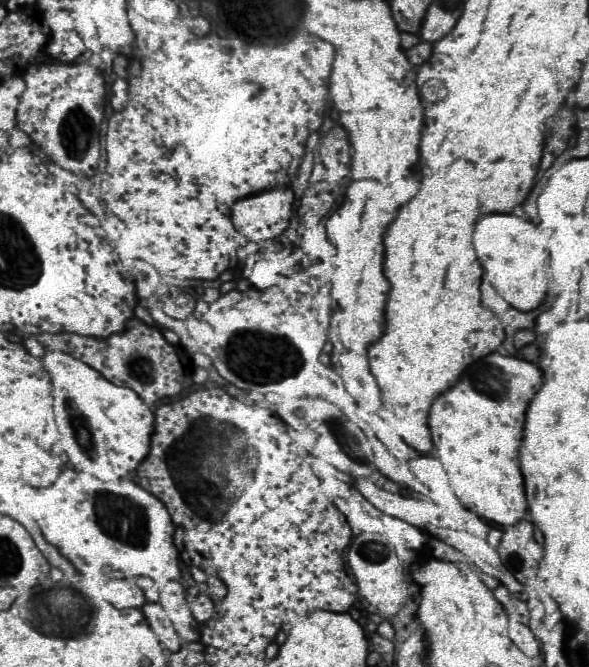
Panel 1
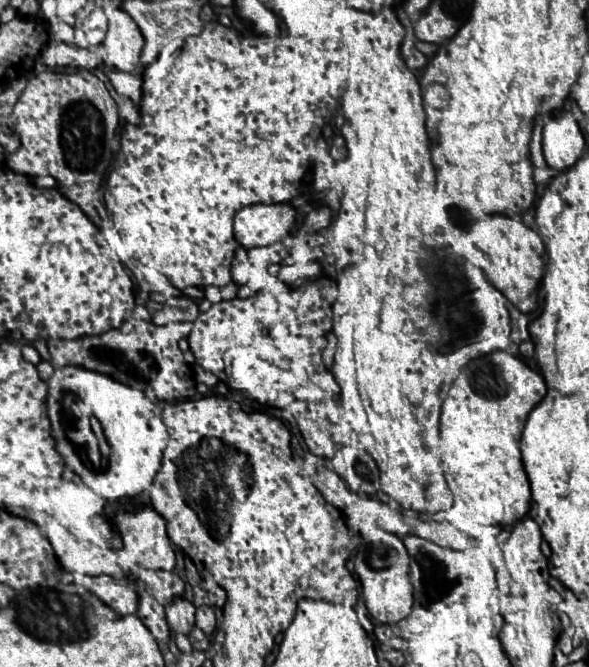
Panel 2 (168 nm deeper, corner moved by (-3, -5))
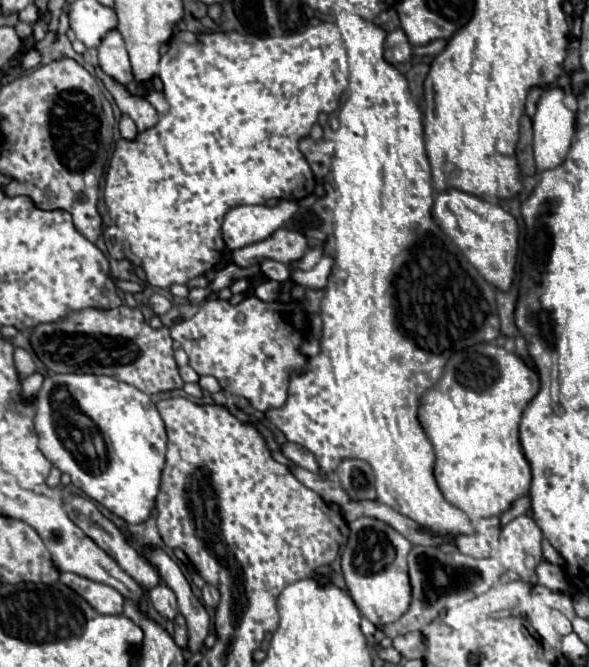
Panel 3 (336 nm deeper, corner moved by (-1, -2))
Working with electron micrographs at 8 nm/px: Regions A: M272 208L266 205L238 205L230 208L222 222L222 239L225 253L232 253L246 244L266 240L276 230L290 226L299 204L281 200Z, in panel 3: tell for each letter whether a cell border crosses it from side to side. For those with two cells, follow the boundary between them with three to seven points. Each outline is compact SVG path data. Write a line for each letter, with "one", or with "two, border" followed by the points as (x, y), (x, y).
A: one

